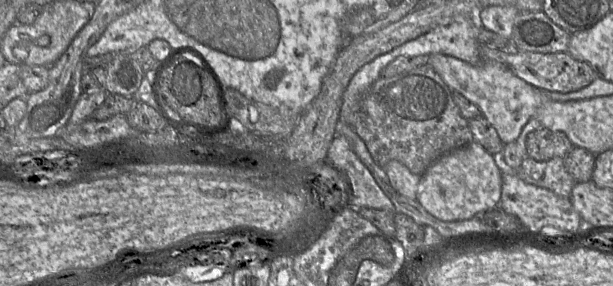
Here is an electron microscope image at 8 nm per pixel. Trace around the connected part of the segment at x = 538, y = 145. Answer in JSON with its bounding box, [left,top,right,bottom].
[527,127,574,161]

